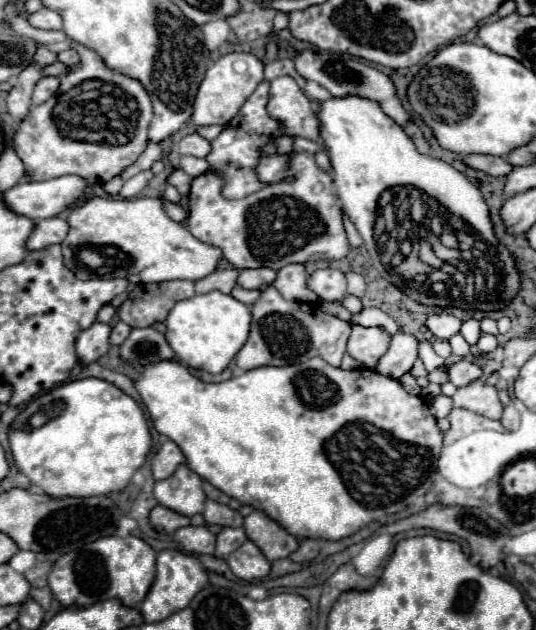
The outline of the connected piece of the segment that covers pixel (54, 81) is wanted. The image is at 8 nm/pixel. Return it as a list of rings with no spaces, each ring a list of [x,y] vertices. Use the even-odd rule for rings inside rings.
[[[42,77],[36,87],[34,87],[34,93],[32,93],[32,105],[40,105],[44,103],[46,99],[50,99],[56,89],[60,85],[60,79],[58,77]]]

